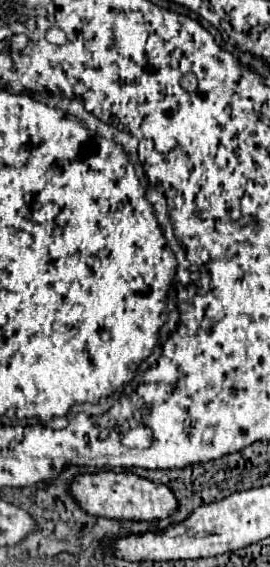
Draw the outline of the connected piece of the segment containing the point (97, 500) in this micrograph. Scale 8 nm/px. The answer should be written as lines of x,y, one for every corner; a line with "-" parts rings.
99,472
99,474
81,474
71,484
73,498
93,516
113,518
113,520
165,520
177,512
179,502
175,494
159,482
151,482
133,472

